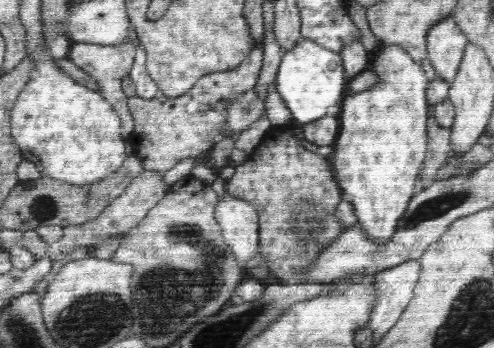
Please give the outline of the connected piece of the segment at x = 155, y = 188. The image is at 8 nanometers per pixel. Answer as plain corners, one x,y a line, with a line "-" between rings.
144,170
140,173
126,190
115,198
108,207
105,208
93,221
85,222
81,225
70,225
63,227
62,238
48,245
45,252
53,262
60,262
70,254
75,248
84,246
92,247
101,238
125,234
131,228
138,226
138,223
160,202
165,194
170,190
170,184
164,181
162,171

